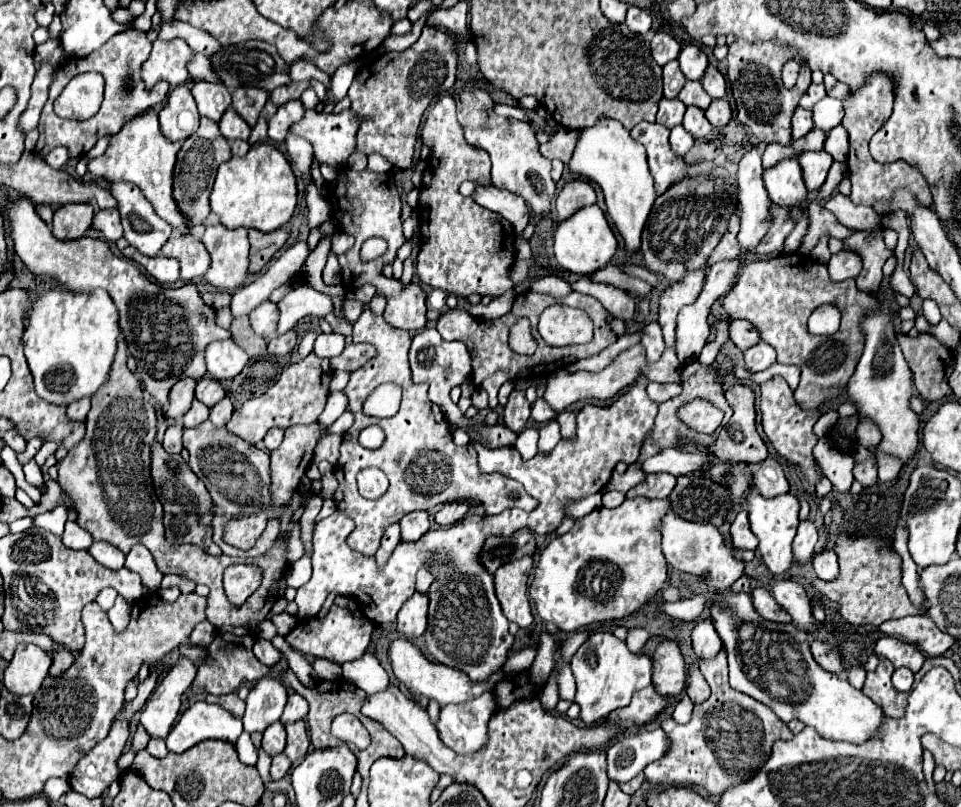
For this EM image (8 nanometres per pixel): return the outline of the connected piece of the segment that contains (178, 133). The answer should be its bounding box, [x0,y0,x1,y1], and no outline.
[160,86,200,142]

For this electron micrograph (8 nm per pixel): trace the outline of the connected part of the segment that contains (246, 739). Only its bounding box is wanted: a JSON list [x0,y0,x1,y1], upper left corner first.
[235,731,257,766]

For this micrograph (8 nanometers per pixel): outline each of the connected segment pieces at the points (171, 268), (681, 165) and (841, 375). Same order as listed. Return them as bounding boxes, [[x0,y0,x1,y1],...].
[[122,246,178,284],[632,122,690,194],[722,252,874,410]]

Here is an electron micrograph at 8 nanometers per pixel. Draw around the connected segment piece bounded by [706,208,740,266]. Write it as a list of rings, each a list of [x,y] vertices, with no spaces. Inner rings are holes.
[[[736,208],[734,218],[730,218],[730,230],[726,230],[726,236],[722,236],[722,240],[718,242],[718,246],[710,254],[706,266],[712,266],[712,264],[722,262],[722,260],[734,260],[738,256],[738,252],[740,252],[740,246],[736,240],[738,230],[740,230],[740,210]]]

